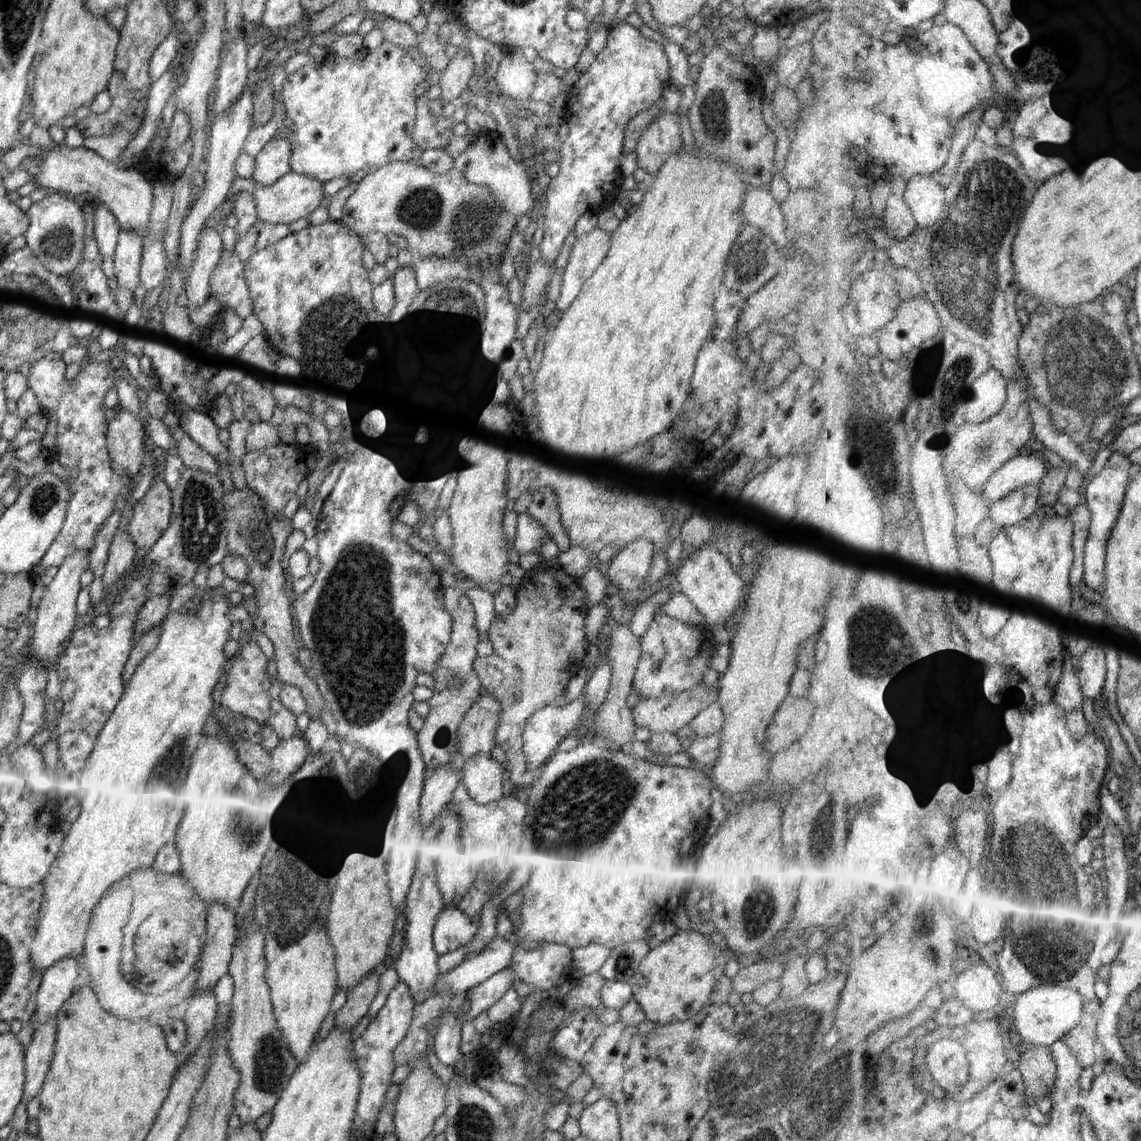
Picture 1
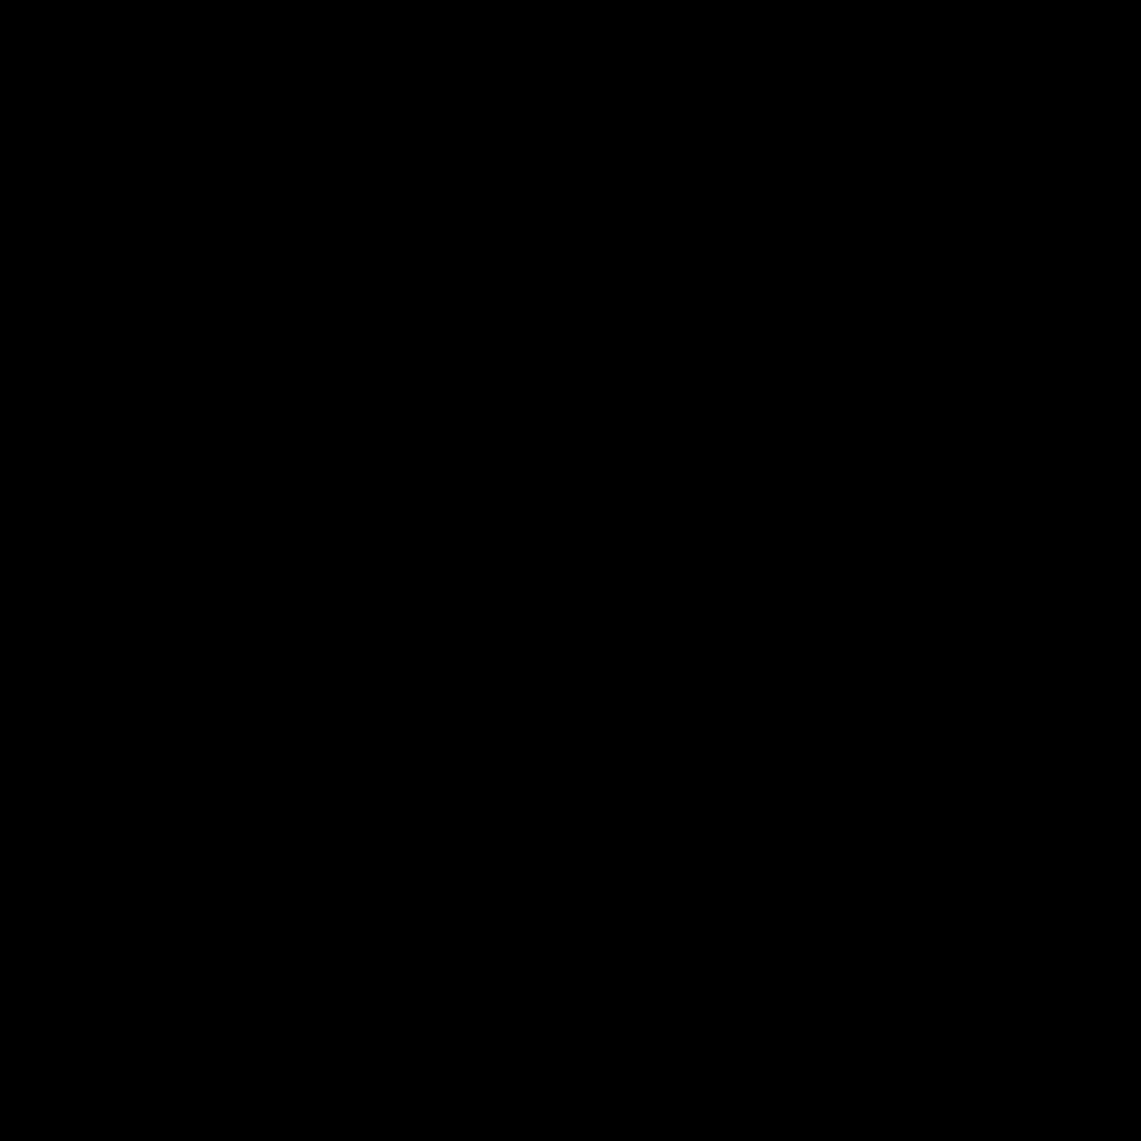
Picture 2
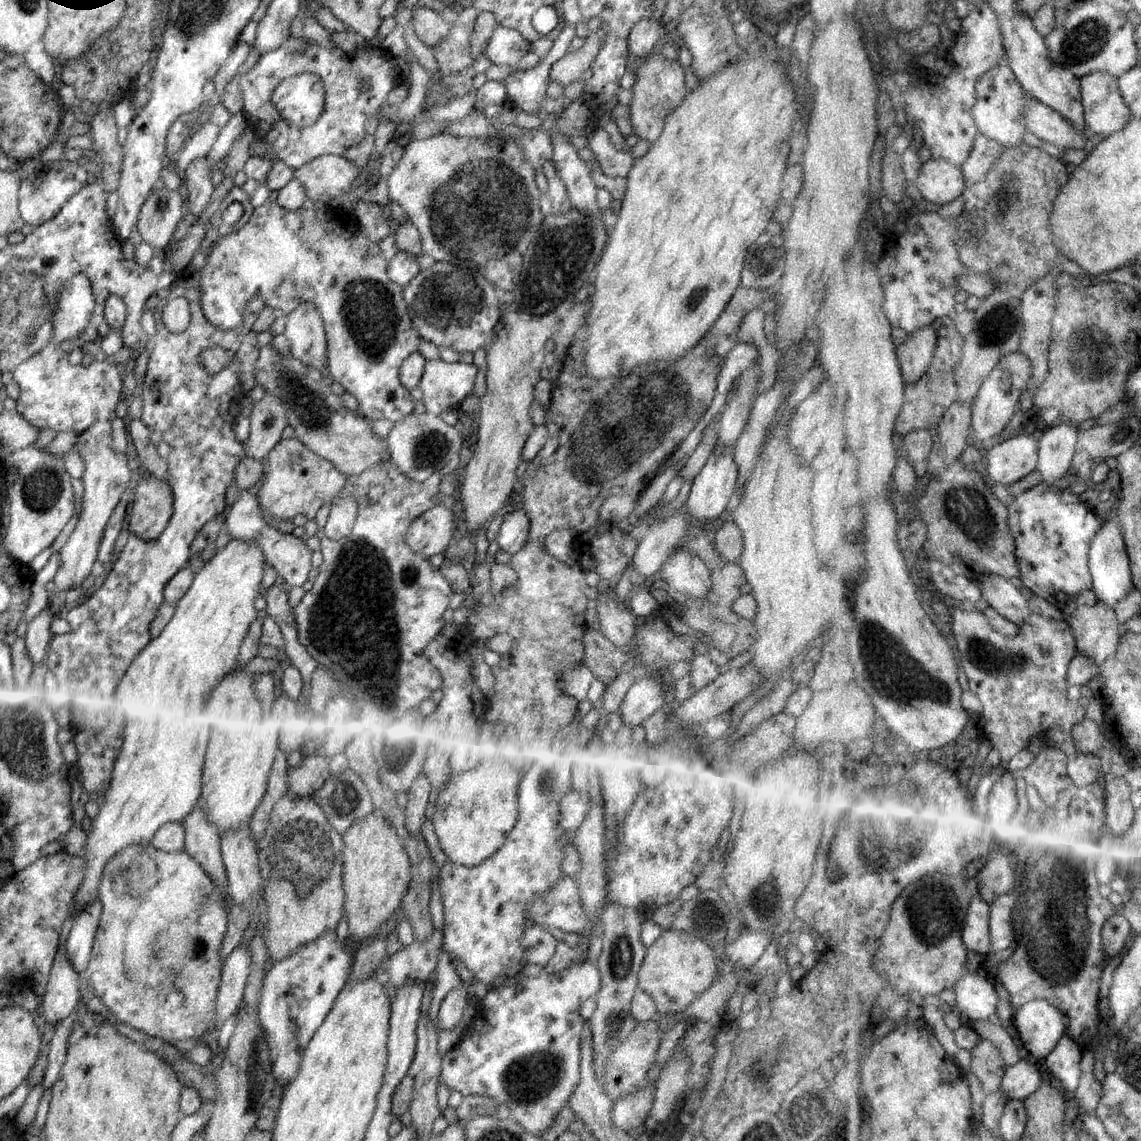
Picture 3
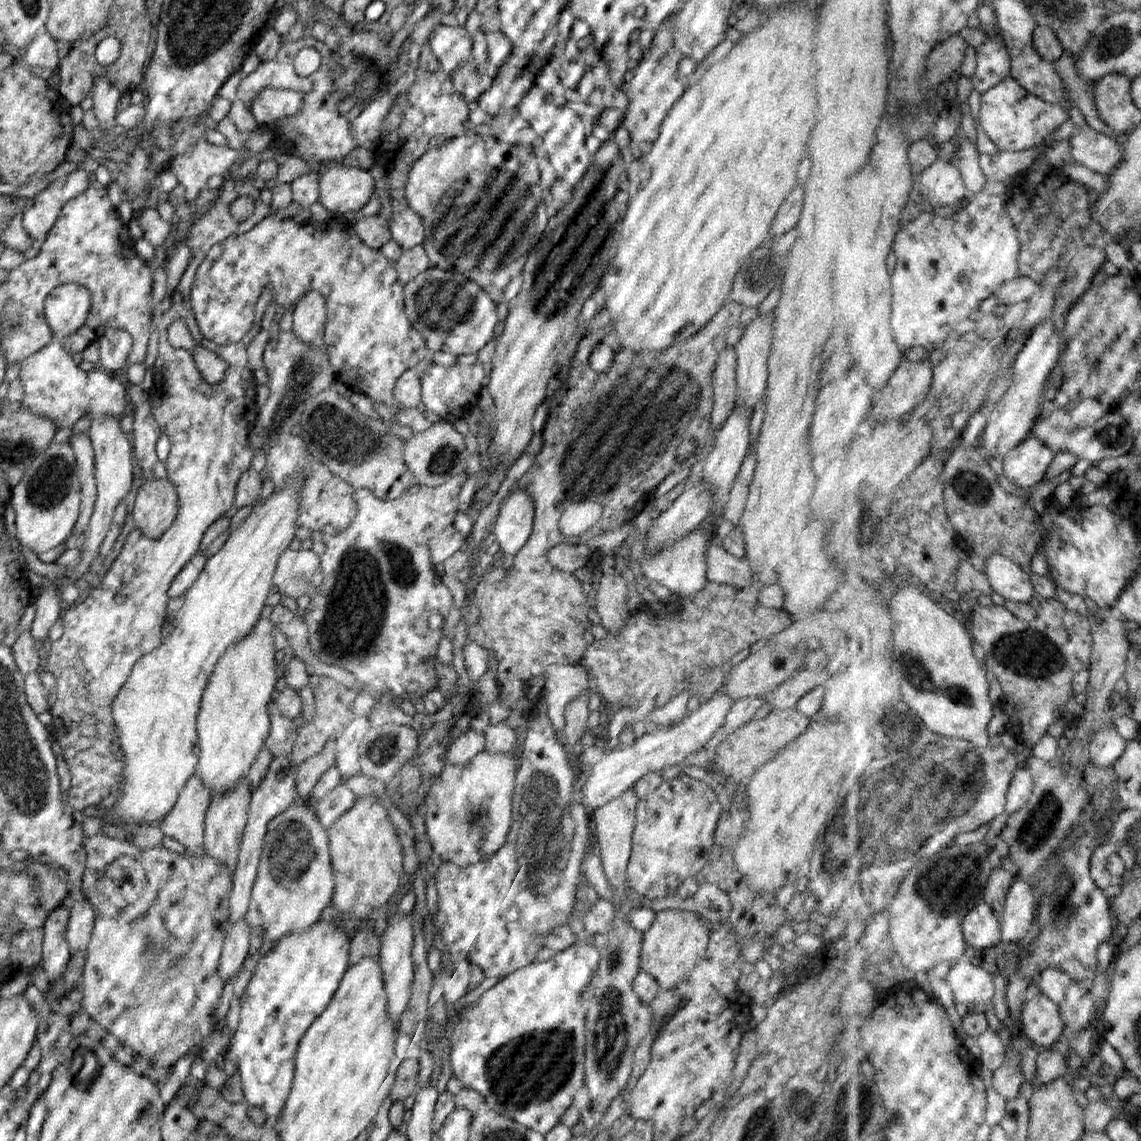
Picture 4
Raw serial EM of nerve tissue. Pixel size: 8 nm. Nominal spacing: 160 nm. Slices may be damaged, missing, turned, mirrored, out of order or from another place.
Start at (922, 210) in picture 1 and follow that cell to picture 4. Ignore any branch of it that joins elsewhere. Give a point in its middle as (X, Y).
(943, 183)

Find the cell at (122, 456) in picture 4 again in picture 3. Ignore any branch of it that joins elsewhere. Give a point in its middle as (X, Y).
(107, 476)

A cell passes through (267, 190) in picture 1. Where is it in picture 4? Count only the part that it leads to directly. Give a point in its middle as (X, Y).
(343, 189)

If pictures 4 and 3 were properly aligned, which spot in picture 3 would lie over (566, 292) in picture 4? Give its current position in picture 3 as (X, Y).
(566, 283)

